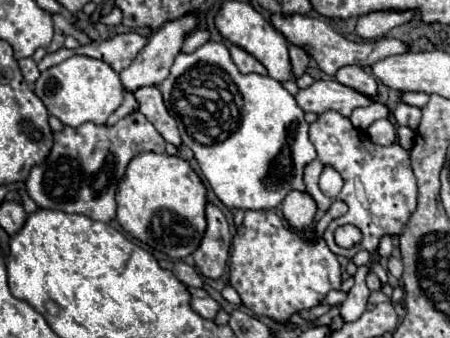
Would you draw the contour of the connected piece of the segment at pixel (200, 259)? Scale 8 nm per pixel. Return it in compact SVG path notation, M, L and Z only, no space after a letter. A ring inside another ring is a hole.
M207 204L207 232L201 240L201 246L193 254L197 268L205 278L221 278L227 266L229 246L231 234L223 212L217 206Z

